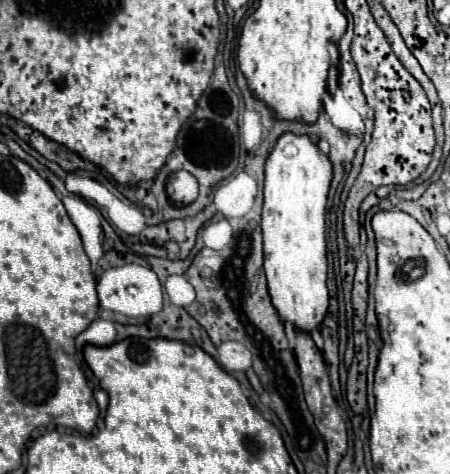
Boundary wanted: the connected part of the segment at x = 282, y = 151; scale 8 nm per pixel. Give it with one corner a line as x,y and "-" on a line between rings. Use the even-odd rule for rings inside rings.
285,132
265,162
265,200
263,200
263,248
265,274
273,306
283,322
291,322
303,332
317,330
327,314
327,248
325,248
325,210
333,178
329,156
309,134

